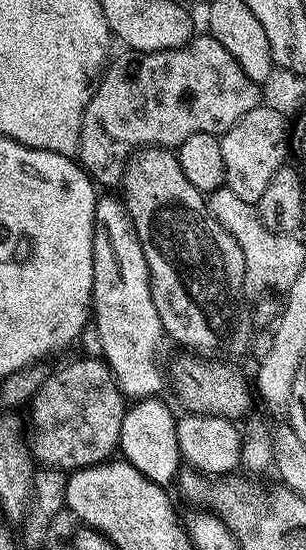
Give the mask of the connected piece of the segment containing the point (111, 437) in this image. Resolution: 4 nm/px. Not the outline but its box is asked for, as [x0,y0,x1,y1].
[28,357,128,472]

